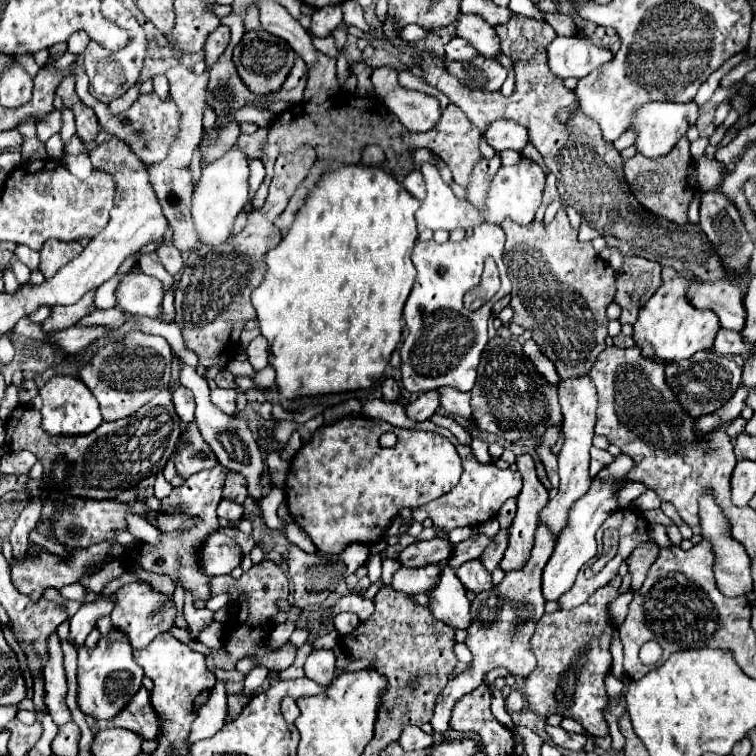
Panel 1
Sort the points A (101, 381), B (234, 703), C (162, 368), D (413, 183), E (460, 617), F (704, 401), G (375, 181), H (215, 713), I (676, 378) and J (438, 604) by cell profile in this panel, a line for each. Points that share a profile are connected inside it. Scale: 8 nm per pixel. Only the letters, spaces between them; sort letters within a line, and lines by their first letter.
A C
B
D
E J
F I
G
H

